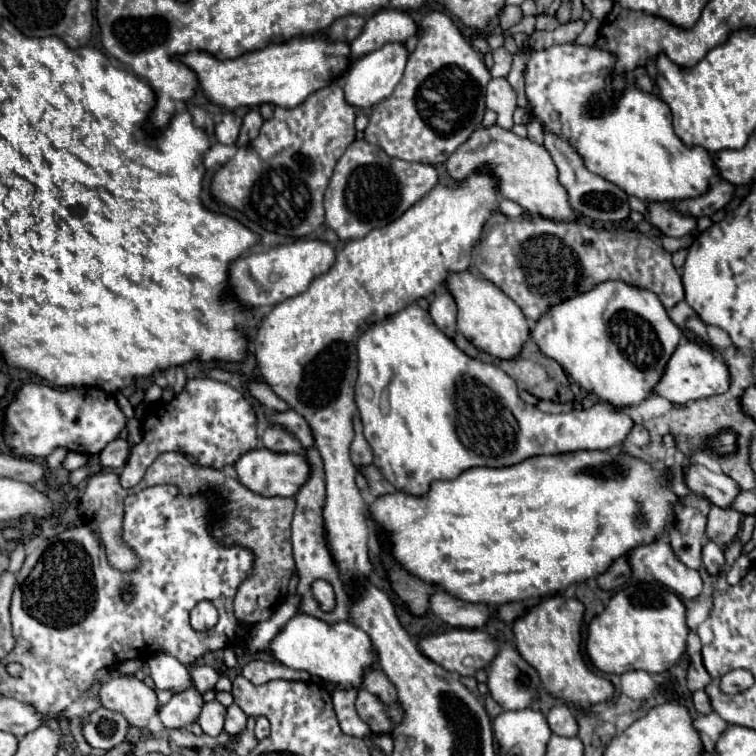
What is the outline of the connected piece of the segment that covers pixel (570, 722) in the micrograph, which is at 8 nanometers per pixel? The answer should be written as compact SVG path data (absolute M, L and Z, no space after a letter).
M555 705L547 713L547 723L555 735L561 737L575 737L577 735L577 721L567 705Z

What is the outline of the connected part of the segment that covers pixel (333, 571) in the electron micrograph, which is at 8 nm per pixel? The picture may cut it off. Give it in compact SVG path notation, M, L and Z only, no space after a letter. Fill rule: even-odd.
M305 449L307 459L311 461L311 465L315 465L315 473L311 473L311 481L307 481L307 485L303 485L303 489L295 495L297 501L297 509L295 509L295 517L291 523L291 531L293 531L293 555L295 555L295 565L297 565L297 573L299 573L299 585L297 585L297 595L301 597L301 605L299 605L299 613L311 615L315 619L321 619L325 623L339 623L339 621L347 621L349 619L349 595L343 587L343 581L339 579L339 571L335 567L335 561L327 549L327 541L325 541L325 529L323 529L323 505L325 505L325 479L323 479L323 463L321 457L317 453L317 449ZM317 579L325 579L333 585L335 589L335 597L337 597L337 605L333 613L323 613L317 605L317 601L311 595L311 583Z

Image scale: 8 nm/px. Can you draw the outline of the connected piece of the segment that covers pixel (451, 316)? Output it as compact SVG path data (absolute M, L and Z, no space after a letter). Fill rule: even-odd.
M445 289L441 293L437 293L435 301L429 307L429 313L435 321L435 325L447 335L453 337L455 335L455 317L457 317L457 305L453 301L453 295Z

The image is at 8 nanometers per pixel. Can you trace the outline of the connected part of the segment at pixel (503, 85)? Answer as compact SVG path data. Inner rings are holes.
M491 79L487 85L487 109L497 113L497 125L503 129L513 127L513 111L517 109L517 95L507 79Z

